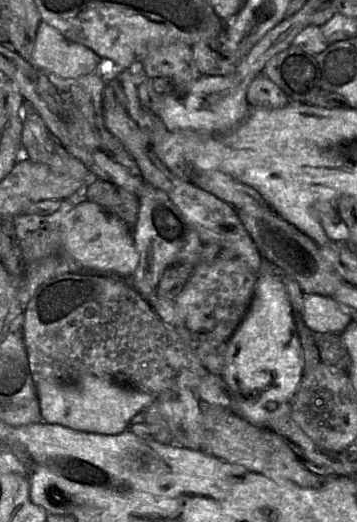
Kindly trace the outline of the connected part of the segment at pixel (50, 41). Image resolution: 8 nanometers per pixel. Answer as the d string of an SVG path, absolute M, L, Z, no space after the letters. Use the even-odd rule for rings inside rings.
M41 20L31 64L63 79L77 79L98 71L103 60L84 45L66 39L57 29Z

